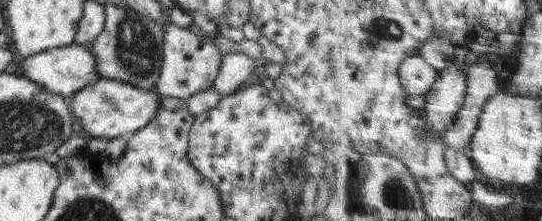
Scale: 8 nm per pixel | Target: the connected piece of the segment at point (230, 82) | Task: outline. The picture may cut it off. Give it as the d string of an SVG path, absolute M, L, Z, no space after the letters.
M245 53L222 54L219 75L213 81L213 88L222 96L231 95L245 86L255 69L255 59Z

